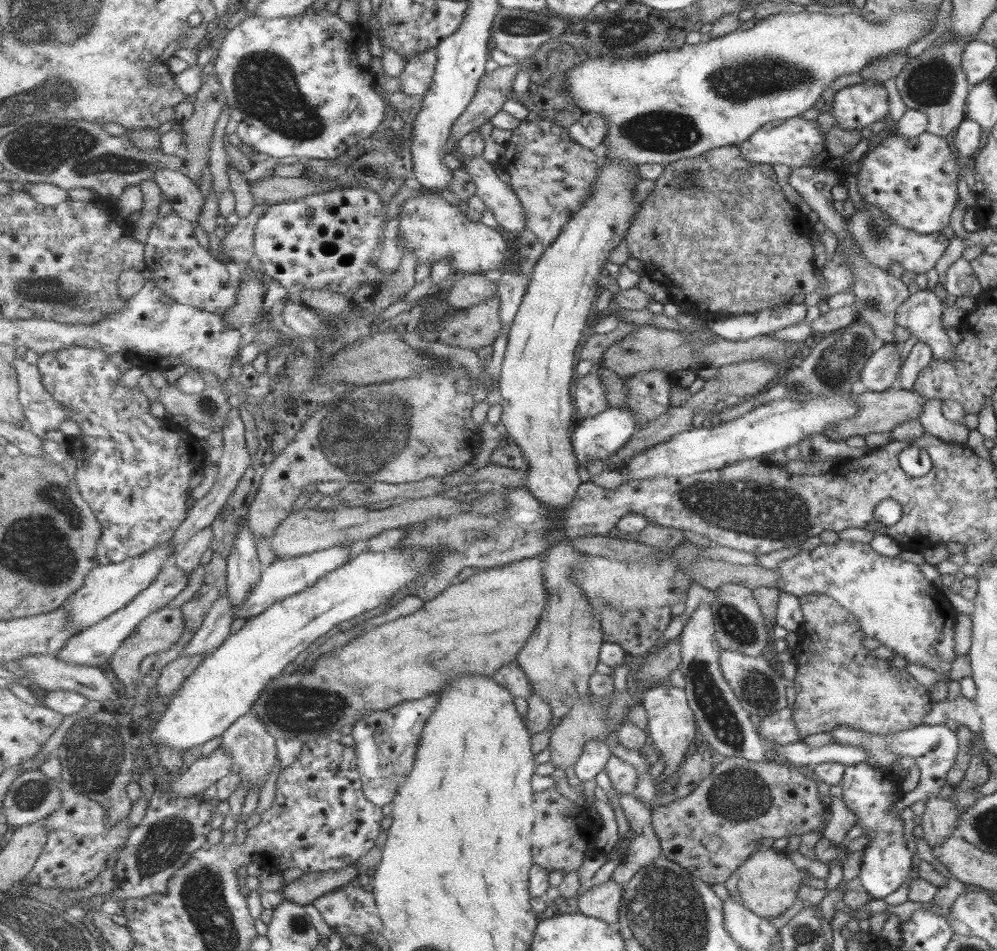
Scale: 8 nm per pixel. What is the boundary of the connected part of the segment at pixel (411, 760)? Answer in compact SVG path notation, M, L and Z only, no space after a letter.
M438 693L419 700L400 702L397 706L382 711L371 711L352 726L352 738L358 754L358 769L361 773L366 798L375 806L387 806L405 784L418 760L418 748L422 732L431 715L438 708Z

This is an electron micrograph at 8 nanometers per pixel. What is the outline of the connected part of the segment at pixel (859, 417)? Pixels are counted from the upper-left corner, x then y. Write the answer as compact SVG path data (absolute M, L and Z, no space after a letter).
M896 386L881 392L867 391L863 394L853 394L853 403L857 405L856 411L850 417L842 418L826 426L826 429L822 430L822 435L827 436L829 440L841 442L849 436L864 436L869 432L890 432L897 424L908 420L917 421L925 402L929 402L929 399Z

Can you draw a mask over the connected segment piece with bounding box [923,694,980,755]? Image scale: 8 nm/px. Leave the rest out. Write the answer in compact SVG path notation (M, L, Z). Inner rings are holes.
M962 694L951 701L934 701L930 703L930 711L923 717L925 725L943 725L945 720L957 722L972 733L968 754L972 755L973 740L980 733L980 718L975 712L974 701L967 700Z

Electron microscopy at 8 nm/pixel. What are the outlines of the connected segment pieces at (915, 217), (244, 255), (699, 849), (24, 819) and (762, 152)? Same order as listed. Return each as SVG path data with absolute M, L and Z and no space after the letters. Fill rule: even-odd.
M888 131L883 134L883 140L881 143L878 143L871 151L869 151L869 153L861 159L861 163L859 163L859 169L857 170L857 173L855 173L855 176L857 176L857 190L859 196L861 196L863 202L871 203L877 208L880 208L890 221L893 221L896 225L902 226L905 230L914 230L919 234L939 233L942 228L949 226L949 214L951 214L951 210L953 210L956 200L958 200L956 191L958 164L956 163L956 159L957 156L954 151L952 151L949 138L935 136L935 134L925 131L918 134L917 137L909 139L906 138L906 136L897 134L896 132L892 133L891 131Z
M254 205L250 213L234 225L227 234L221 234L221 258L233 258L237 262L252 263L255 258L254 238L258 220L263 218L265 205Z
M725 757L721 763L699 783L699 786L687 798L681 797L678 801L669 803L652 810L653 830L660 840L662 855L685 867L693 877L699 878L707 885L723 884L723 880L739 866L739 862L747 861L747 857L755 854L759 839L789 838L790 836L801 836L805 833L821 829L828 822L824 821L823 815L831 812L830 806L822 803L819 782L803 777L799 767L789 765L777 765L773 761L765 760L753 762L741 757ZM705 836L719 836L719 846L711 856L713 860L721 860L717 864L705 862Z
M39 769L21 773L10 786L2 812L15 828L39 823L54 814L63 804L57 778L45 776Z
M794 116L781 121L763 124L763 127L750 134L746 141L737 144L747 162L758 165L785 164L785 166L800 167L807 165L821 151L825 151L824 136L821 136L816 120L801 120Z

